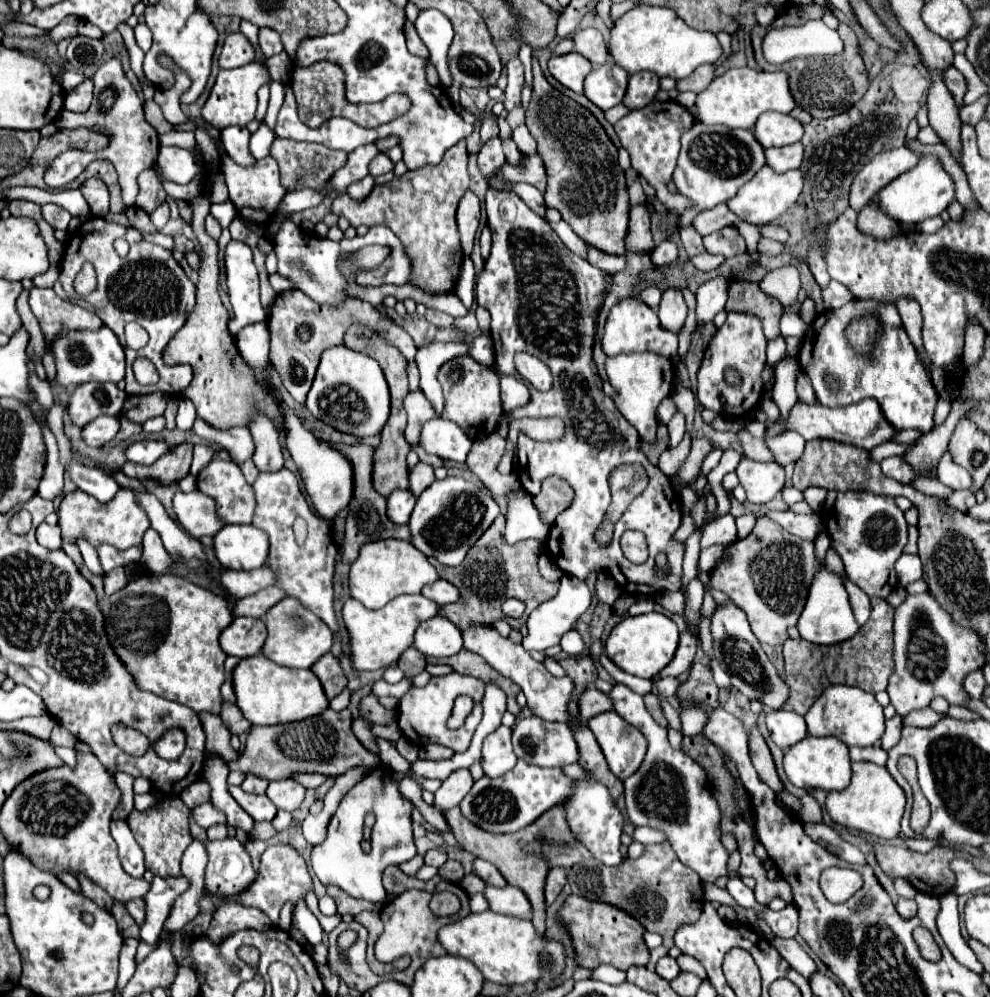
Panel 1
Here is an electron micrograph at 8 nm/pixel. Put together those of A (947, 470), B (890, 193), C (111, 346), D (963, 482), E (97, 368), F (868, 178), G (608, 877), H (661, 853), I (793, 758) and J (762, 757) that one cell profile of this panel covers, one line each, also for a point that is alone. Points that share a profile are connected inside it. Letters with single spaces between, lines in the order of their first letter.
A D
B
C E
F
G H
I
J

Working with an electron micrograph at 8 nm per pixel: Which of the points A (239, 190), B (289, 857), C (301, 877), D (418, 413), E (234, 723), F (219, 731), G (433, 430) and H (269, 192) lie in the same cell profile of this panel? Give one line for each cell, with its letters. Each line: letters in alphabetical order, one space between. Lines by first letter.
A H
B C
D
E
F
G

